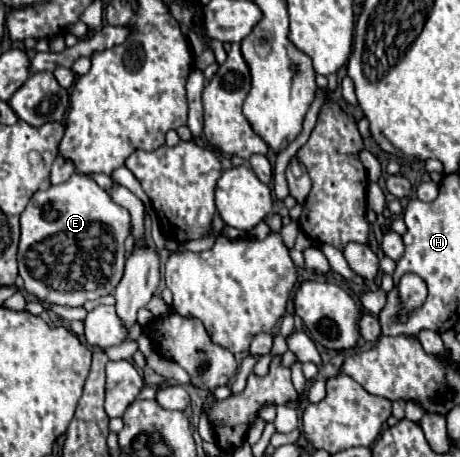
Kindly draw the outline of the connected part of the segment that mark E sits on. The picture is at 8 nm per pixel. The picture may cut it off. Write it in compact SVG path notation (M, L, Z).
M74 174L64 184L56 184L44 192L36 192L20 216L20 228L22 236L18 246L18 270L24 280L26 292L34 294L40 302L84 306L86 300L98 300L106 294L112 294L118 286L126 262L124 242L130 236L130 214L126 212L126 208L118 206L110 198L110 194L100 188L92 178Z

